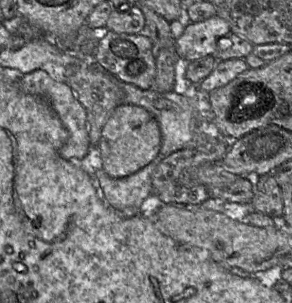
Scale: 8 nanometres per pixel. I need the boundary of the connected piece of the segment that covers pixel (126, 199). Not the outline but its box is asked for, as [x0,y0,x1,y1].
[95,153,170,217]

